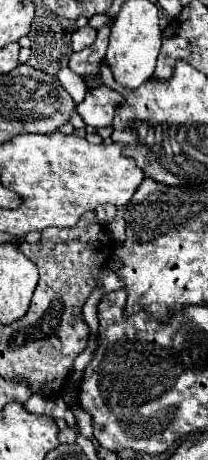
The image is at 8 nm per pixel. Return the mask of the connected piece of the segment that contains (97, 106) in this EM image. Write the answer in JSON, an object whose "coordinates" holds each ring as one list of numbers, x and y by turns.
{"coordinates":[[101,86,101,88,87,92,85,100,77,106,77,114,83,118,83,122,87,126,93,126,93,128,111,126,111,118,115,114,115,108,121,102,123,102,123,98,115,90]]}

